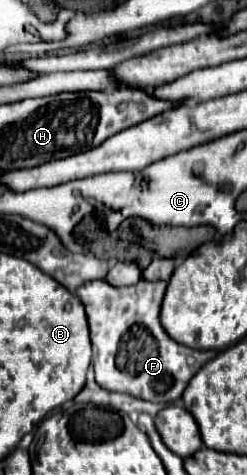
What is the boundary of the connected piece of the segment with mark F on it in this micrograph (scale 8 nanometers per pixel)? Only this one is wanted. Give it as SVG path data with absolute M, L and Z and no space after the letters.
M93 280L77 288L75 294L89 320L91 342L97 348L97 360L93 364L95 380L103 390L129 394L155 404L175 402L181 398L195 372L217 354L213 350L185 348L167 336L159 322L165 288L167 282L147 280L139 280L127 288L109 286L105 280Z

